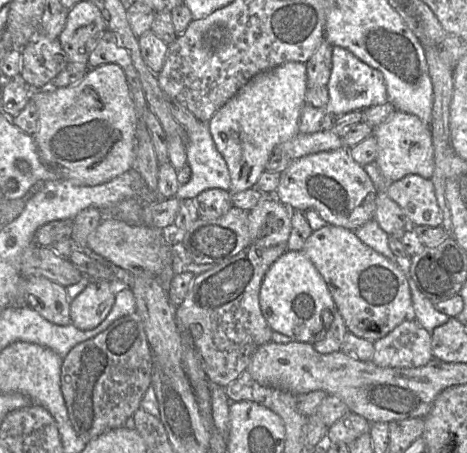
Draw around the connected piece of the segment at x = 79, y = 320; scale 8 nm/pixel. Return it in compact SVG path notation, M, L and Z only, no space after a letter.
M91 280L70 304L71 323L80 330L97 327L110 312L117 287L108 280Z

